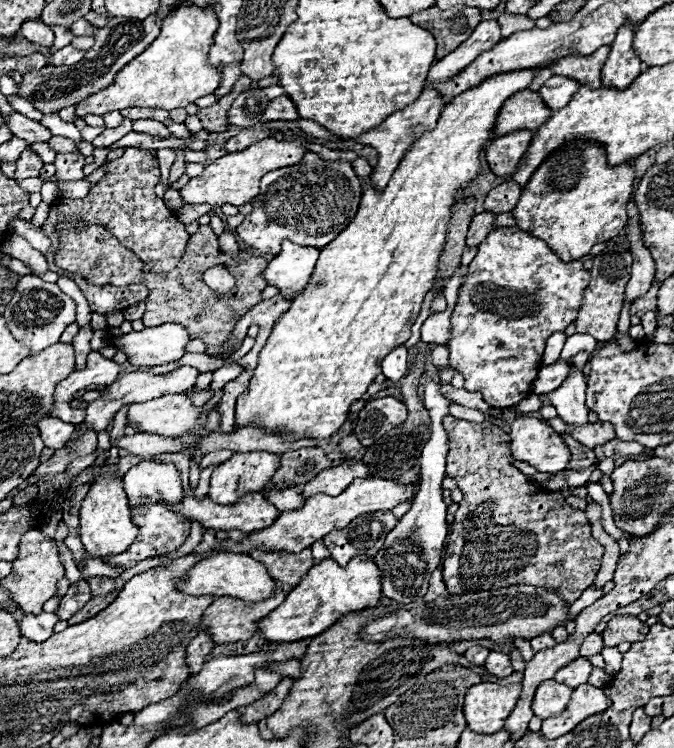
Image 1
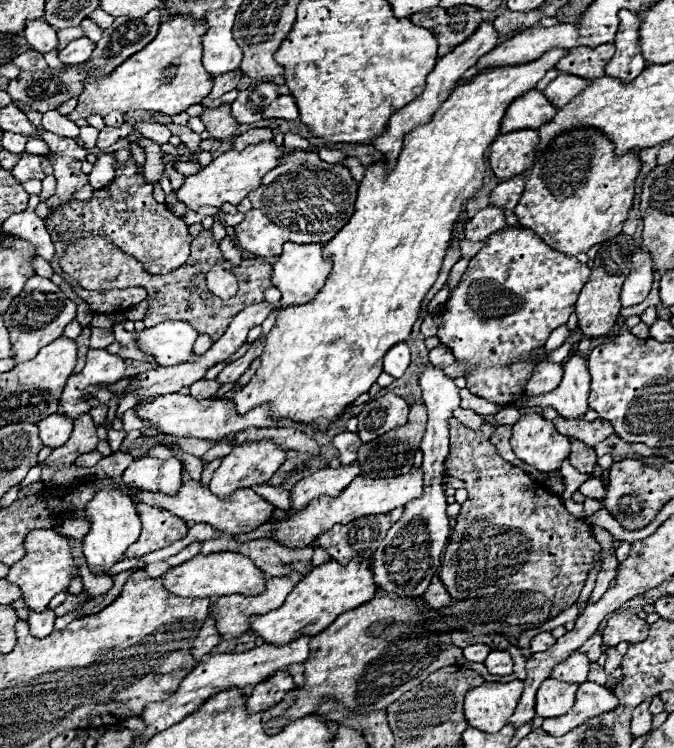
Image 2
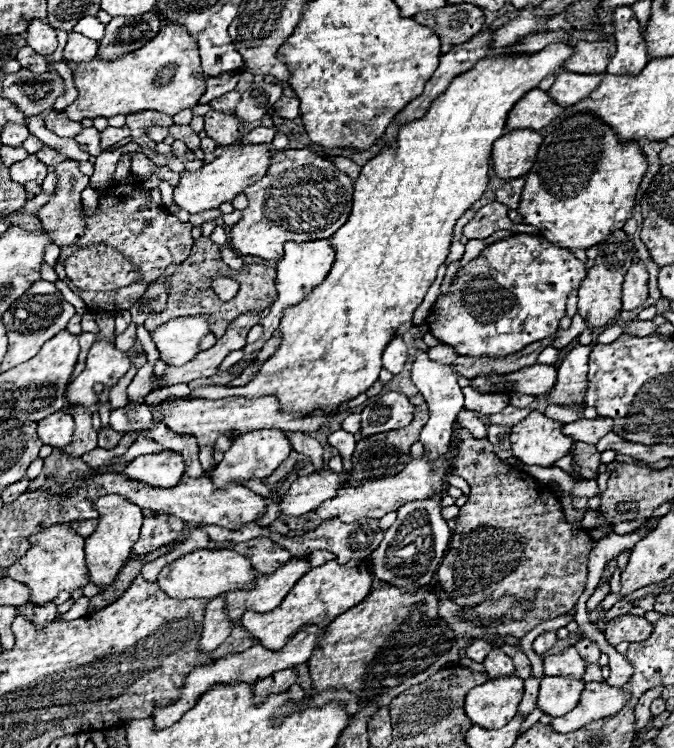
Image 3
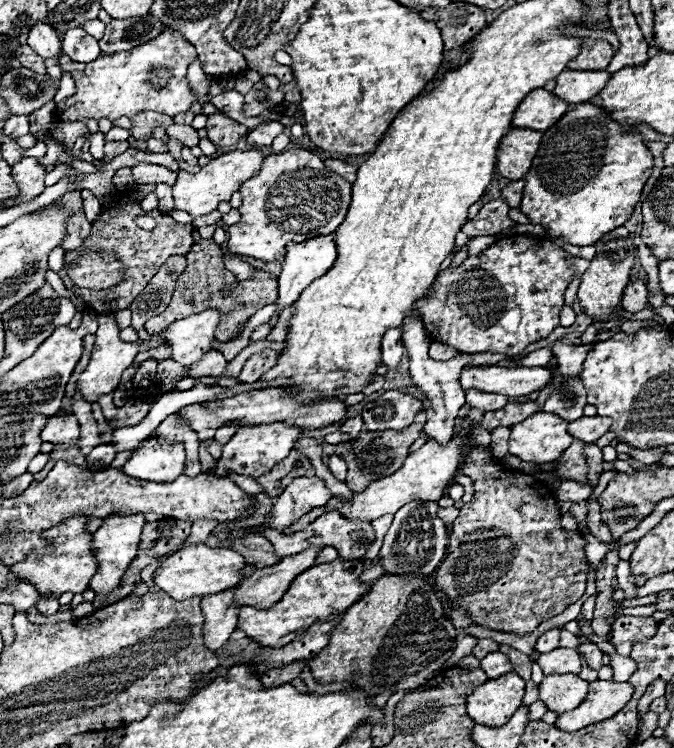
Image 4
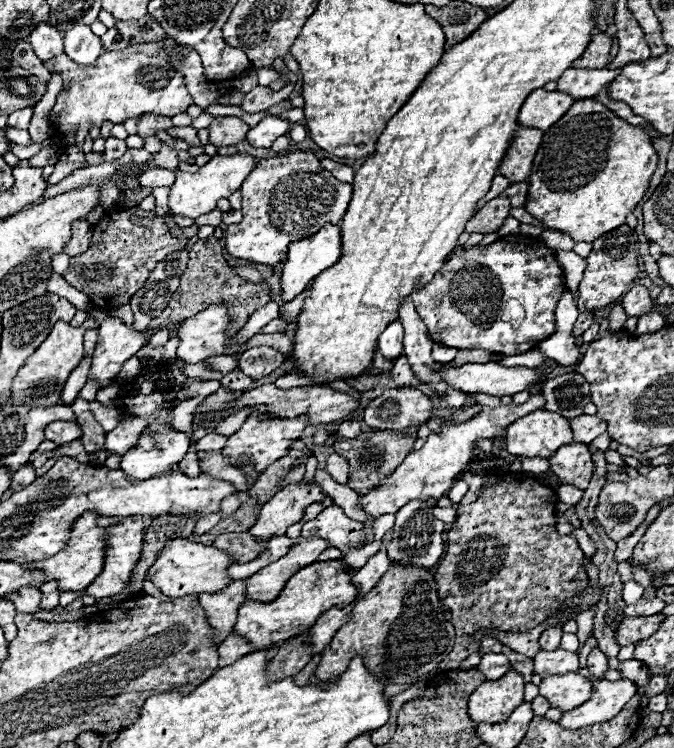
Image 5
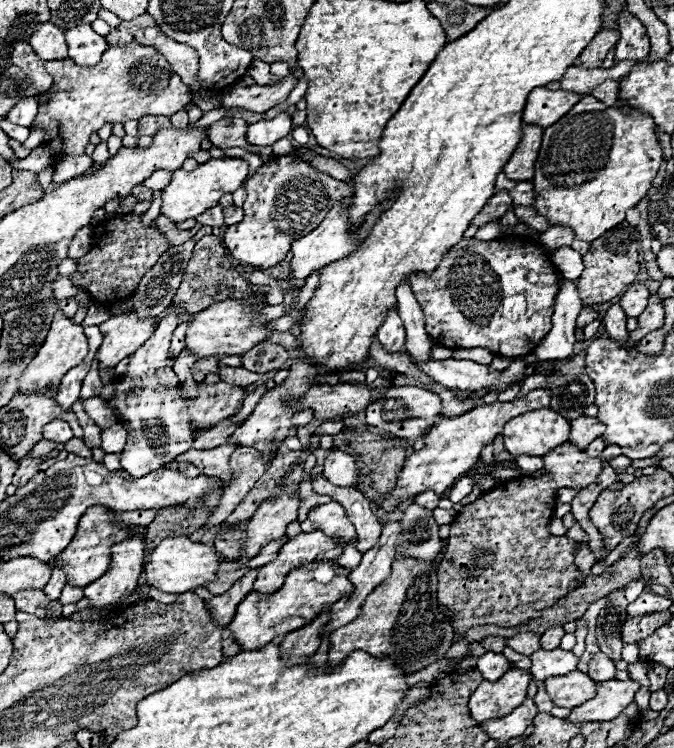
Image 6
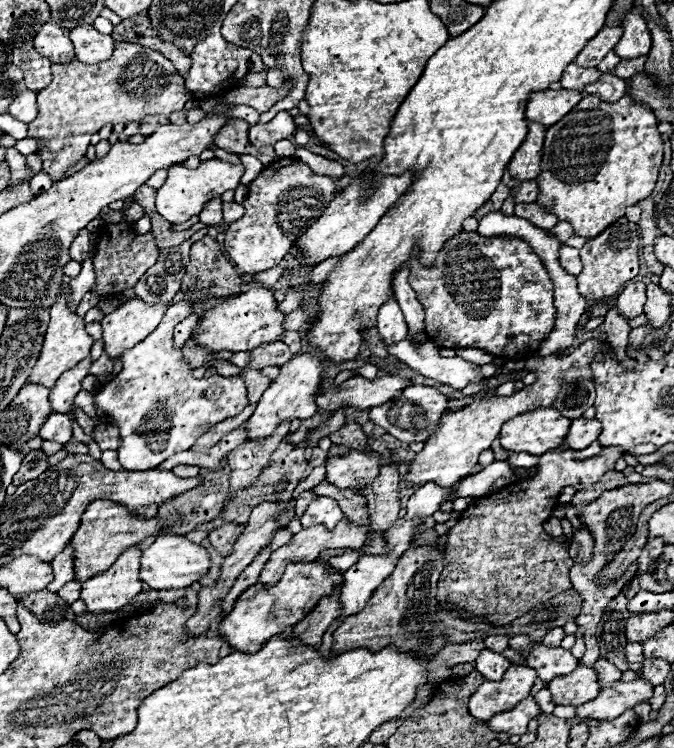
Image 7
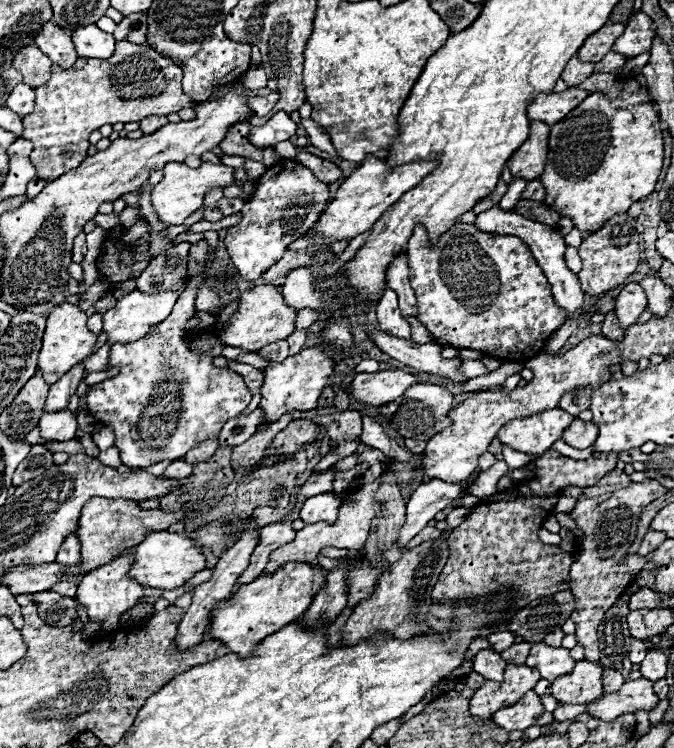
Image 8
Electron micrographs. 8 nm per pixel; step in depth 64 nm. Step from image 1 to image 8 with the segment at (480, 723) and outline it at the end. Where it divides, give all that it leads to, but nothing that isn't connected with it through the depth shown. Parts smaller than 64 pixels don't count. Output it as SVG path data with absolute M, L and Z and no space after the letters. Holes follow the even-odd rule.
M508 664L502 682L484 682L482 688L470 698L470 712L480 718L492 718L492 714L504 706L512 706L528 690L536 686L540 672L528 666Z

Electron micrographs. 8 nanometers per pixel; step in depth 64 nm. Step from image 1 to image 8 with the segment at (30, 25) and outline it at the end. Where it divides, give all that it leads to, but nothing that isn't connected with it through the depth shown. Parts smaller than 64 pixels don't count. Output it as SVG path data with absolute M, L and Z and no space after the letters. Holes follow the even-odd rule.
M48 22L42 28L40 36L36 38L36 44L54 64L58 64L62 68L74 66L74 62L78 60L72 36L64 28L56 26L54 22Z

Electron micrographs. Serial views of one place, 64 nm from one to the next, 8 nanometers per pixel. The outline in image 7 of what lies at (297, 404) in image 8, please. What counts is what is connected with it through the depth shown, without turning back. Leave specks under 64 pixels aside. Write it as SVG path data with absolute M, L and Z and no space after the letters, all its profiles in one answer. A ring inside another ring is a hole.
M310 352L294 356L286 364L278 366L280 374L264 390L252 418L246 422L246 428L250 430L250 440L270 436L282 420L294 420L294 418L306 420L314 416L316 414L316 390L320 390L324 368L326 368L326 362L318 356L312 356Z

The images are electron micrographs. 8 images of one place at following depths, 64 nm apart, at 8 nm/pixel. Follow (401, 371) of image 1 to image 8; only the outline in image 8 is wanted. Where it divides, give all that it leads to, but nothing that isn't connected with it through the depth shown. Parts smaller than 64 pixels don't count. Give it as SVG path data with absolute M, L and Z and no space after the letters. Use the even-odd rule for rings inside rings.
M386 288L382 292L382 298L378 300L378 306L376 306L376 316L378 316L378 326L384 332L394 334L398 338L410 340L410 326L408 326L408 322L400 314L398 296L396 296L394 290Z

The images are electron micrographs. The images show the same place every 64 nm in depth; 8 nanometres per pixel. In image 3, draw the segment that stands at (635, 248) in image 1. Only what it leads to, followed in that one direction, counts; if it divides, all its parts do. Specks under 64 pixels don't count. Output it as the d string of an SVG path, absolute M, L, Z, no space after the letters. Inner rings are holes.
M636 262L630 266L622 286L622 310L634 310L648 298L648 272L644 264Z

